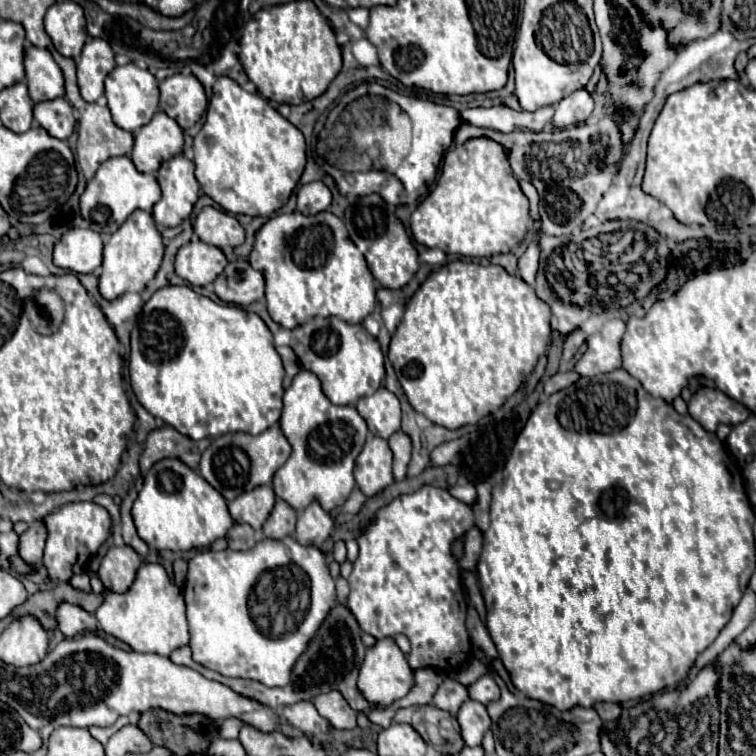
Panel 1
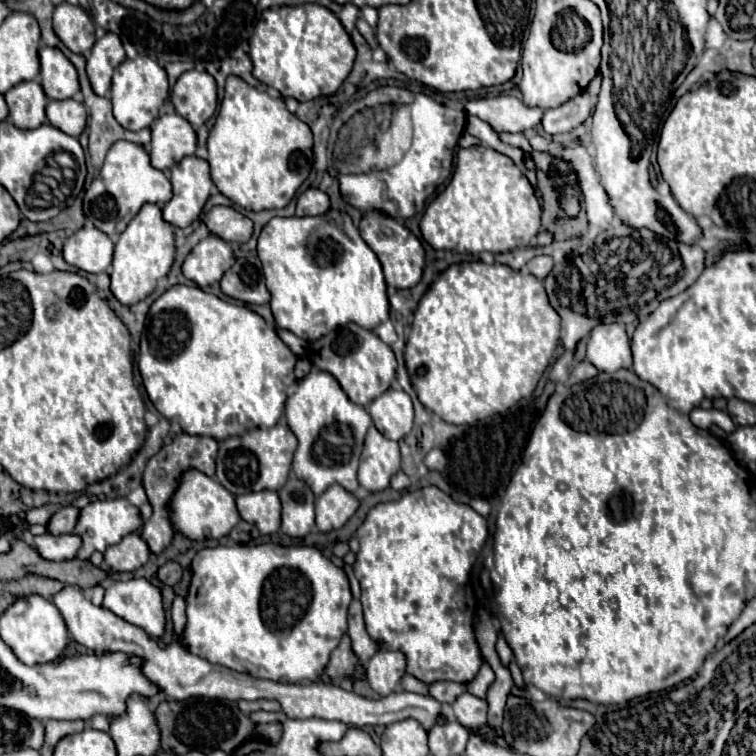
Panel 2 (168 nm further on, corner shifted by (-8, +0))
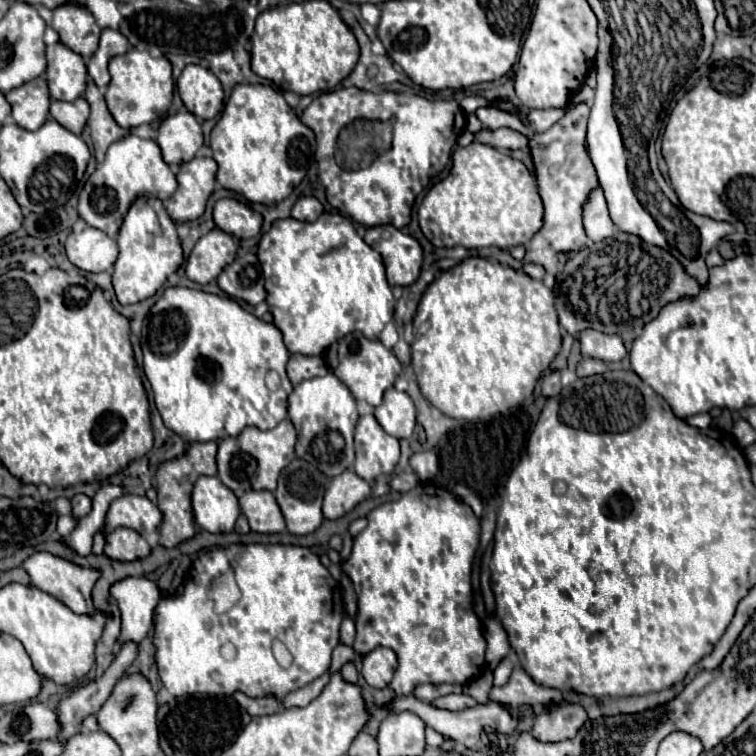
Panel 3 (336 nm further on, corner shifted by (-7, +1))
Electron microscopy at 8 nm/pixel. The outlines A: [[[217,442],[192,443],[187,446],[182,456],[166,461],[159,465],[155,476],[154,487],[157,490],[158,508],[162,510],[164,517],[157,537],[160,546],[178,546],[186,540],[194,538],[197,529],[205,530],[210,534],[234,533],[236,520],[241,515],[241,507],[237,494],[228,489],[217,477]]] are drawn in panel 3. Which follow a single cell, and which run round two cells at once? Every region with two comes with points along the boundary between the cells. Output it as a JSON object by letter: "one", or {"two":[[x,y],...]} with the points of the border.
{"A":{"two":[[216,476],[202,474],[193,485],[190,500],[194,522],[198,528]]}}

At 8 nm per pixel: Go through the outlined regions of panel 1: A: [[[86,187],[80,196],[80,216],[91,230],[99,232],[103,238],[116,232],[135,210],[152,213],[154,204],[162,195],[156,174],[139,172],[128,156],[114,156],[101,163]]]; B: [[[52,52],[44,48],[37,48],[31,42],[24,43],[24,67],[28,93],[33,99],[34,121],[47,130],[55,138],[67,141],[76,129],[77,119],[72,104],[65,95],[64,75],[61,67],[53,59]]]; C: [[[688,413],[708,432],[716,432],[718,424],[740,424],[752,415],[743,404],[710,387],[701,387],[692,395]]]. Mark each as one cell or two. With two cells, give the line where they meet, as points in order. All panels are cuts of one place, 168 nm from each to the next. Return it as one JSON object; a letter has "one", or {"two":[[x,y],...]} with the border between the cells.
{"A":"one","B":{"two":[[63,97],[54,97],[34,103]]},"C":"one"}

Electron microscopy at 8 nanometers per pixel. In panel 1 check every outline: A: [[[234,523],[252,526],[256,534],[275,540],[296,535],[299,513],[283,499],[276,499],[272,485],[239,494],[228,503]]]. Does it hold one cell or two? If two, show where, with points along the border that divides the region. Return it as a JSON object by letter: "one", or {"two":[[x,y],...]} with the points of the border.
{"A":{"two":[[276,499],[270,513],[262,524],[261,534]]}}

